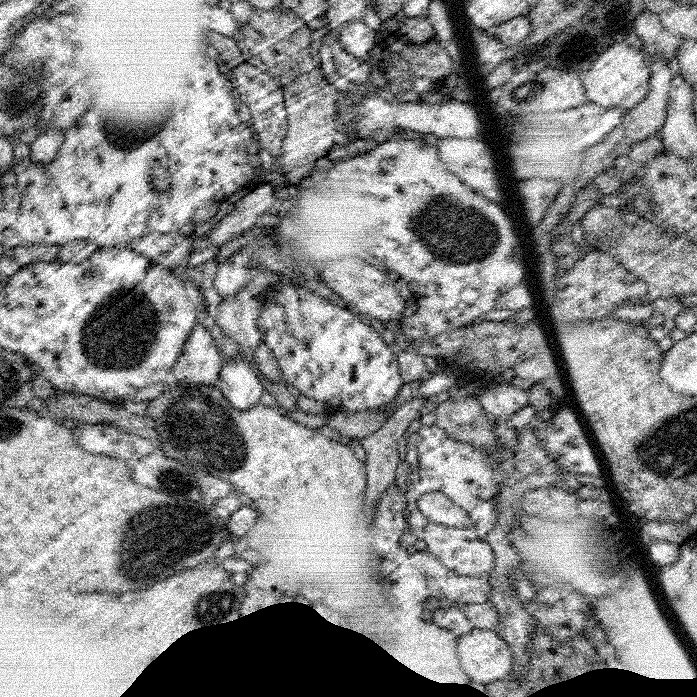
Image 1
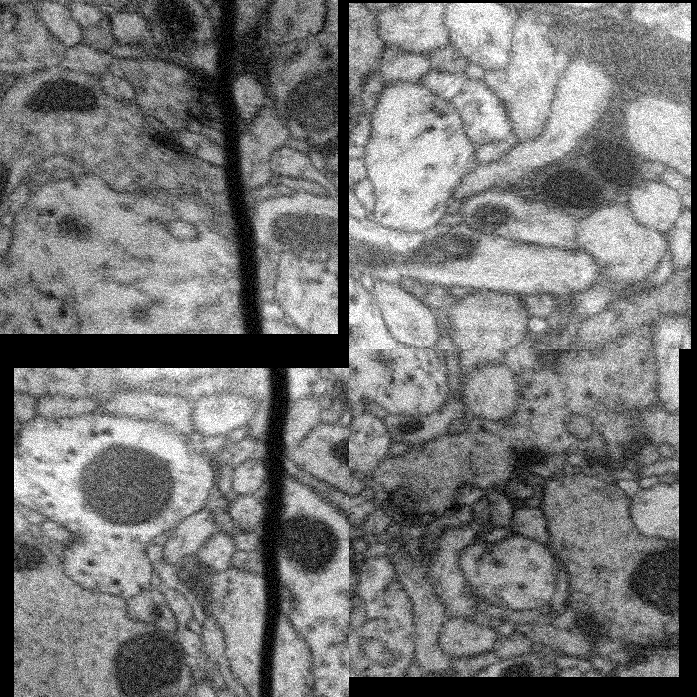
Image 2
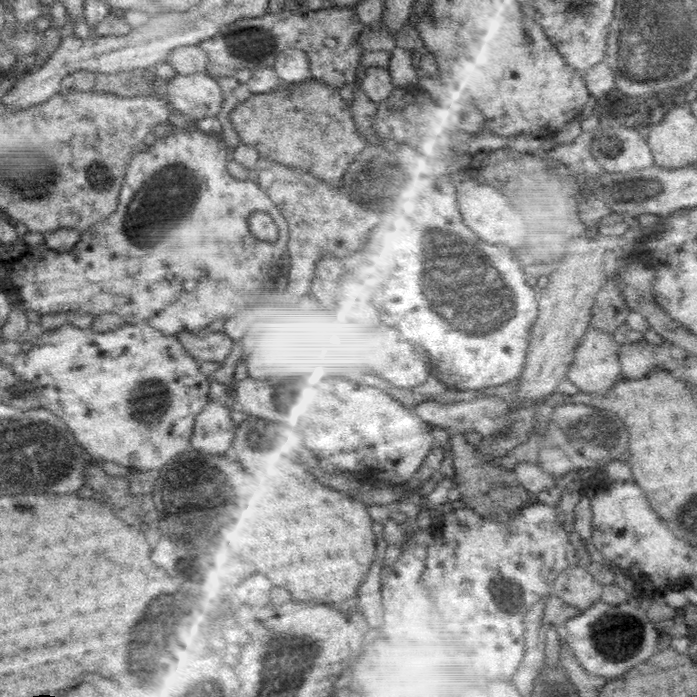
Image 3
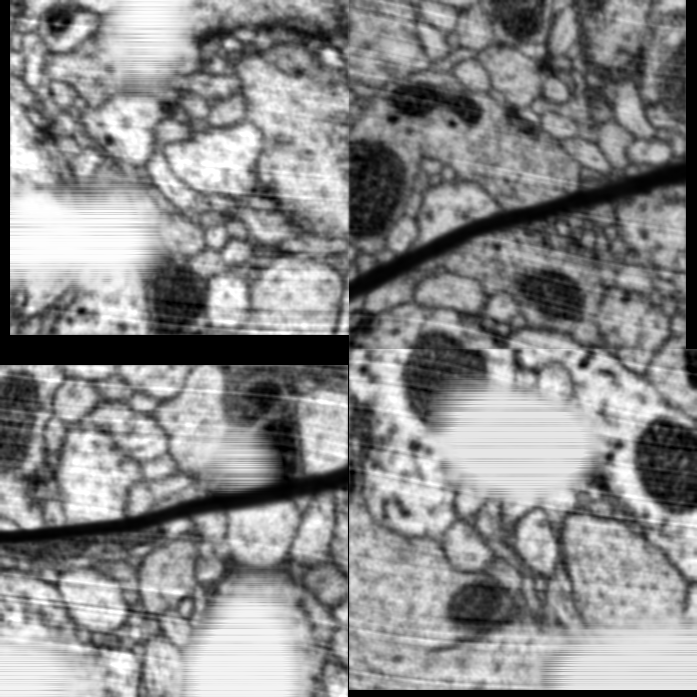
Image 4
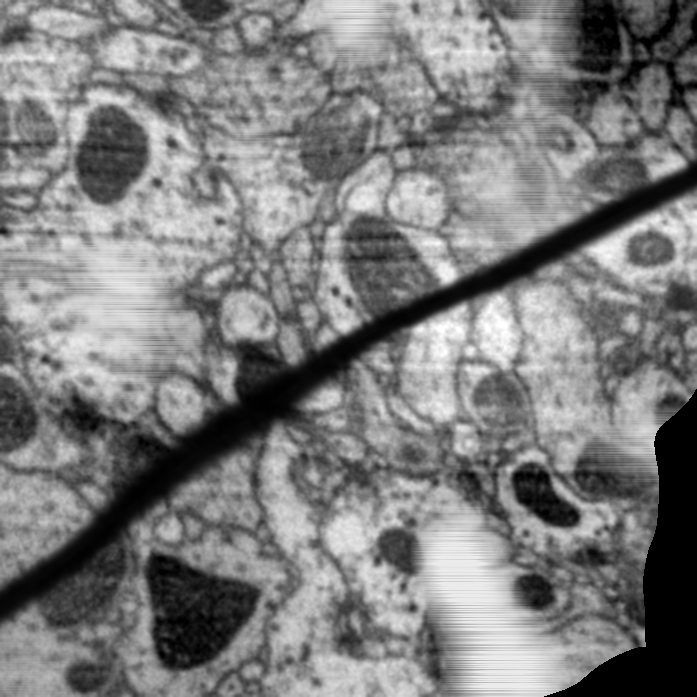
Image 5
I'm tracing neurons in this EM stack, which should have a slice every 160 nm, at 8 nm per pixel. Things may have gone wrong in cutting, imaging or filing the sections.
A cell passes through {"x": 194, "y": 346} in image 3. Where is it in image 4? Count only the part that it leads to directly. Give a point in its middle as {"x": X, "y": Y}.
{"x": 444, "y": 290}

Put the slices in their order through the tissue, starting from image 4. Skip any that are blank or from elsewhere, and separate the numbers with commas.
4, 2, 1, 3, 5

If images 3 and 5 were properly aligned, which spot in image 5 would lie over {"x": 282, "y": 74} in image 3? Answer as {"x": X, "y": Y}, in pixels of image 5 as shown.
{"x": 241, "y": 42}

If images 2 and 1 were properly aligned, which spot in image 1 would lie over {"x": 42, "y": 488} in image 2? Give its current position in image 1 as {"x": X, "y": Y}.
{"x": 37, "y": 343}

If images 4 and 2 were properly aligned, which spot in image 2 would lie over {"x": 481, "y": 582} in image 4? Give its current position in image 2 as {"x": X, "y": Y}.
{"x": 153, "y": 638}

